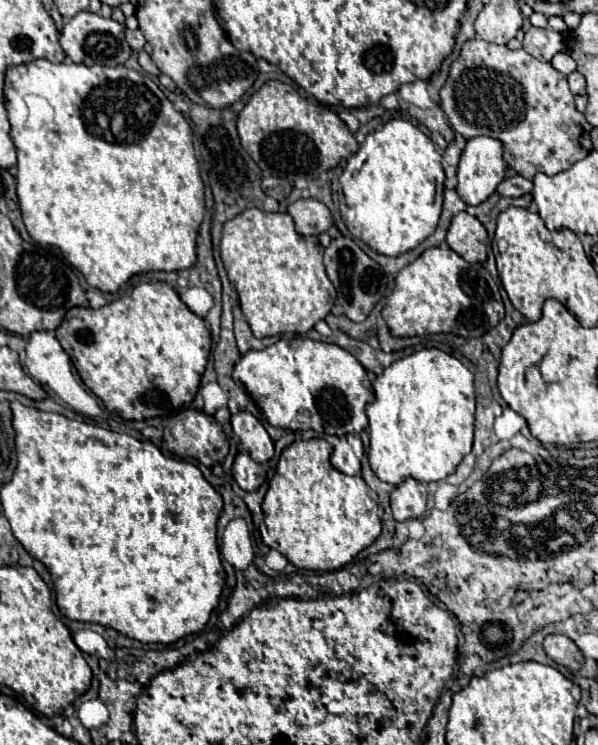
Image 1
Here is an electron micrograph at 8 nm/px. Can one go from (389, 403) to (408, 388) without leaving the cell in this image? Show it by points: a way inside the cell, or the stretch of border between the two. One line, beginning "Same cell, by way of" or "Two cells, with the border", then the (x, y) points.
Same cell, by way of (396, 396), (405, 396)

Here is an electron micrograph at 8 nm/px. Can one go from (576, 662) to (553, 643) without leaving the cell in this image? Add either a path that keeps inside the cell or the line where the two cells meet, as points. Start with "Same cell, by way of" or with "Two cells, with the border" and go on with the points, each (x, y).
Same cell, by way of (558, 654)

